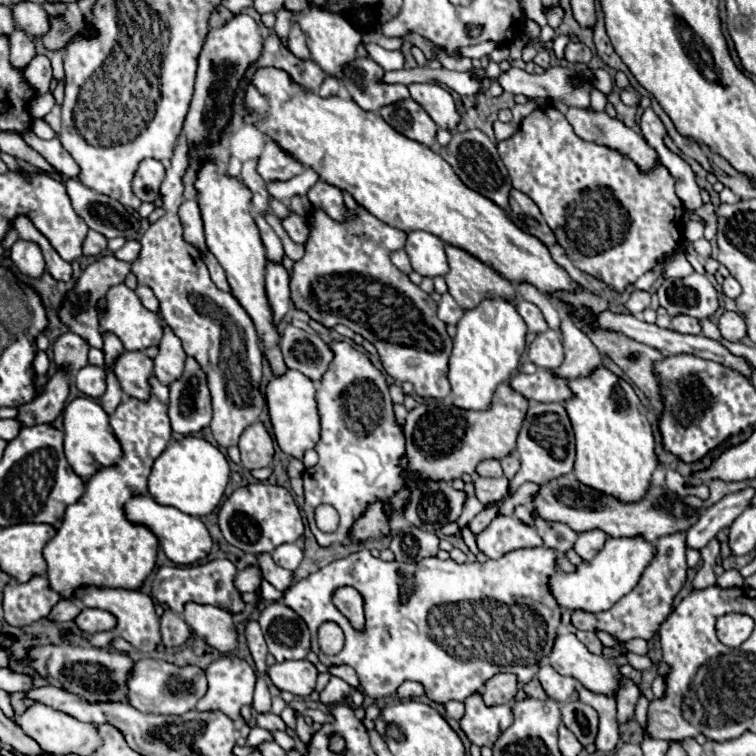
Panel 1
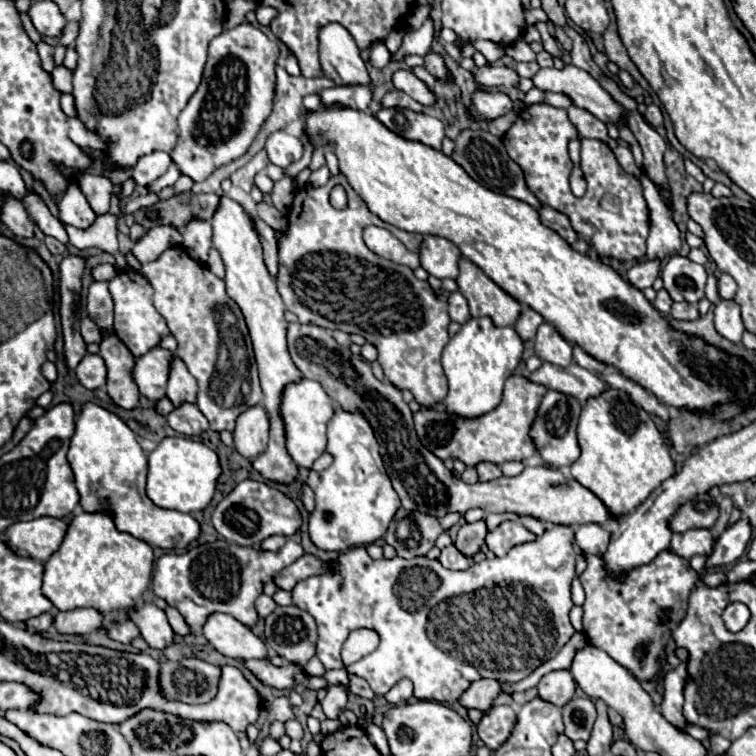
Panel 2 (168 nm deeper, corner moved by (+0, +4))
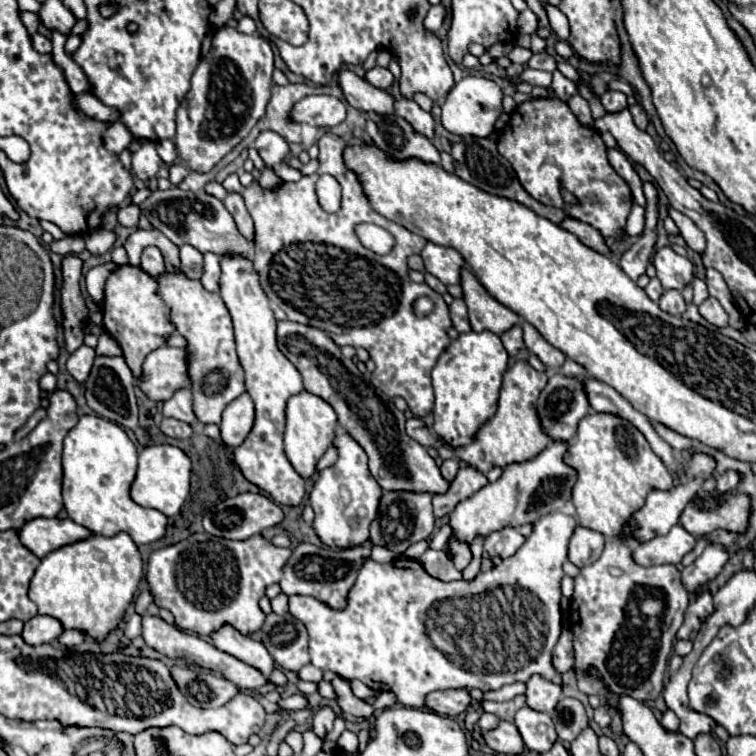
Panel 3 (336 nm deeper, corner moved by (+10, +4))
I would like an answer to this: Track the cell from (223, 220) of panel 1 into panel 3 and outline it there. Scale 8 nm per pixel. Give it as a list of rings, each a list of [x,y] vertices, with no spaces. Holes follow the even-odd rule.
[[[240,256],[222,258],[220,266],[220,296],[234,322],[236,354],[246,374],[246,390],[256,406],[254,426],[246,440],[234,448],[234,462],[242,470],[244,478],[264,490],[276,504],[298,506],[302,504],[306,488],[302,476],[292,468],[284,454],[282,436],[286,424],[286,402],[290,396],[304,390],[302,376],[276,346],[276,318],[270,310],[270,300],[266,300],[266,294],[258,284],[258,274],[252,268],[252,260]]]

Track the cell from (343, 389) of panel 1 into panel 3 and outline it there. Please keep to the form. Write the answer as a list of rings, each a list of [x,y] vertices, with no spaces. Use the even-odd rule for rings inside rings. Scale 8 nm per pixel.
[[[338,434],[334,438],[334,444],[338,444],[338,462],[334,464],[334,468],[320,472],[310,494],[310,506],[316,514],[314,530],[330,548],[352,548],[368,540],[368,526],[378,512],[382,488],[378,488],[378,482],[370,476],[366,452],[362,452],[362,448],[354,444],[350,436]]]

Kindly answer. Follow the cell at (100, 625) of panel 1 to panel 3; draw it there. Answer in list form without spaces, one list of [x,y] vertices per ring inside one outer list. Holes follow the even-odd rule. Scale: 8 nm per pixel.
[[[34,616],[24,624],[22,630],[22,640],[30,646],[38,646],[44,642],[52,642],[60,636],[62,632],[62,624],[58,624],[58,620],[54,620],[52,616]]]

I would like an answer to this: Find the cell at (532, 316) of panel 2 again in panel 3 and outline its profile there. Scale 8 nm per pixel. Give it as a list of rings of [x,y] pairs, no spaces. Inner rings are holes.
[[[514,326],[514,328],[506,330],[504,334],[500,334],[500,340],[502,340],[506,352],[510,356],[516,356],[520,352],[520,348],[524,346],[524,342],[522,342],[522,328],[520,326]]]

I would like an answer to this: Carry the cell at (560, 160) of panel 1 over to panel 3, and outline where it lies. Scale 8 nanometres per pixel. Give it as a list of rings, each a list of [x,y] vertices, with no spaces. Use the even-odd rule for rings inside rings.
[[[534,98],[524,104],[520,104],[512,114],[508,126],[502,130],[502,136],[498,140],[498,152],[512,164],[520,184],[524,190],[536,198],[538,202],[546,206],[564,208],[564,212],[570,218],[576,218],[580,222],[586,222],[594,228],[598,228],[604,236],[620,236],[620,230],[626,226],[626,218],[632,208],[632,192],[628,184],[616,174],[616,170],[610,166],[606,158],[606,144],[602,142],[602,136],[584,124],[578,122],[578,118],[570,112],[568,104],[558,98]],[[560,182],[568,192],[572,192],[578,198],[578,204],[564,204],[560,196]]]

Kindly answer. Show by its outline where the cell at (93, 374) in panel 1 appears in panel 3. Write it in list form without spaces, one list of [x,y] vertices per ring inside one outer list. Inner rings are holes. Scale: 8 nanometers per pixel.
[[[82,344],[76,352],[70,354],[68,362],[66,362],[66,368],[68,372],[78,380],[78,382],[84,382],[92,370],[92,364],[94,364],[94,348]]]

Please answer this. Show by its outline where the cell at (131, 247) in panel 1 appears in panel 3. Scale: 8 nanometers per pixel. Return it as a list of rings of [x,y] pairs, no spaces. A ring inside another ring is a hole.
[[[128,204],[118,210],[118,224],[122,226],[136,226],[140,218],[140,208],[136,204]]]

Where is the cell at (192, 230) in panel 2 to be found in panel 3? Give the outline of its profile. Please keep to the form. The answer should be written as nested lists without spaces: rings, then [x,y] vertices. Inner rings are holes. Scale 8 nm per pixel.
[[[184,244],[180,248],[180,272],[186,276],[186,278],[202,278],[202,272],[204,272],[204,262],[202,262],[202,254],[196,250],[196,248],[190,248],[190,244]]]

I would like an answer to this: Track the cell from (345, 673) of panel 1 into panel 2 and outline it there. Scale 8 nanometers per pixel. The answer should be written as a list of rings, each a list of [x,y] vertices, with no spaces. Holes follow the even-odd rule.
[[[350,674],[348,678],[350,678],[350,692],[352,692],[352,694],[358,694],[358,696],[368,698],[368,700],[374,698],[374,692],[370,690],[370,686],[368,686],[368,682],[366,682],[364,678],[360,678],[360,676],[356,676],[356,674]]]

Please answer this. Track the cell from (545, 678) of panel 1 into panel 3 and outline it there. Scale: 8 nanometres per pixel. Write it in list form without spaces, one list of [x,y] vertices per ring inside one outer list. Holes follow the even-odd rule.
[[[532,676],[526,682],[526,686],[528,686],[526,698],[528,698],[528,706],[532,710],[552,712],[554,706],[558,704],[558,700],[562,698],[562,688],[556,684],[550,684],[542,676]]]

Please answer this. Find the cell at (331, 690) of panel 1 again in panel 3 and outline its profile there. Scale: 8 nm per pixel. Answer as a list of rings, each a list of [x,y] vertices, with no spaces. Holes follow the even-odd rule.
[[[328,706],[320,708],[320,710],[314,714],[314,726],[312,726],[312,730],[314,730],[314,734],[316,734],[320,740],[324,740],[326,734],[332,730],[334,718],[336,718],[336,714],[334,714]]]

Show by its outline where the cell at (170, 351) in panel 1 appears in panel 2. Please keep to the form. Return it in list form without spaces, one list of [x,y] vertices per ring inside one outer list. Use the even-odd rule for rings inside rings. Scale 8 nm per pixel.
[[[174,354],[170,362],[170,374],[168,374],[168,386],[166,386],[166,396],[172,400],[172,404],[180,404],[180,400],[192,400],[196,402],[196,380],[188,372],[186,364]]]

